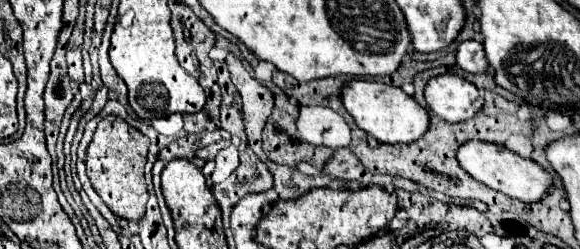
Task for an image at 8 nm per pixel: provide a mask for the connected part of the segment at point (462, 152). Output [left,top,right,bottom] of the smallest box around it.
[457,141,553,203]

